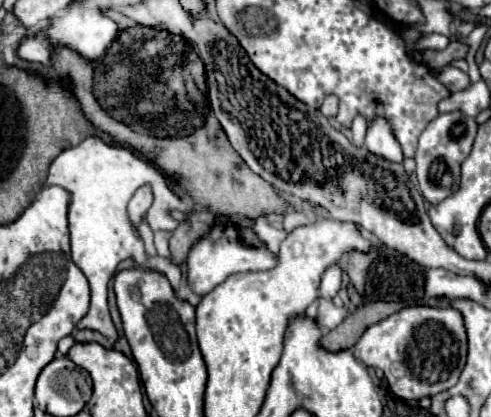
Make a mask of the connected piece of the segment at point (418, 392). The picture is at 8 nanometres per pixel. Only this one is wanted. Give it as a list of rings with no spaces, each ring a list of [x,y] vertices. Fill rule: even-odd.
[[[416,305],[416,307],[400,309],[398,313],[378,321],[376,325],[372,325],[364,331],[360,341],[354,345],[354,357],[368,367],[382,369],[386,373],[390,387],[392,387],[392,393],[404,401],[420,401],[422,397],[438,395],[438,393],[450,389],[452,385],[456,385],[456,381],[464,369],[464,363],[466,363],[466,329],[464,329],[462,315],[452,307],[440,309],[440,307]],[[394,361],[402,361],[410,373],[406,377],[394,377],[390,371],[390,365]]]

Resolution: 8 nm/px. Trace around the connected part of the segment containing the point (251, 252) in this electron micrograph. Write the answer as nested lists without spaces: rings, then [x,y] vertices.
[[[214,225],[212,231],[200,239],[188,253],[188,283],[194,293],[206,295],[216,285],[220,285],[226,277],[242,271],[264,271],[272,269],[276,265],[276,255],[272,255],[268,249],[256,249],[256,247],[244,247],[238,241],[238,229],[228,225]]]

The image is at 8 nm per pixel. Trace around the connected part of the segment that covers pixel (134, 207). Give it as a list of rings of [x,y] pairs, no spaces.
[[[142,185],[142,187],[136,191],[136,195],[132,197],[130,205],[128,205],[128,213],[130,213],[130,217],[132,217],[134,227],[138,227],[138,223],[140,223],[140,219],[142,219],[142,215],[150,209],[152,201],[154,201],[152,187],[150,187],[150,185]]]

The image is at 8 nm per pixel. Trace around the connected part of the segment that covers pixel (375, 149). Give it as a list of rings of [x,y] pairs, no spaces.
[[[374,117],[368,123],[364,147],[368,151],[372,151],[374,155],[380,155],[380,157],[390,159],[390,161],[400,163],[404,159],[400,143],[396,141],[396,135],[392,133],[392,125],[390,125],[390,121],[386,117]]]

